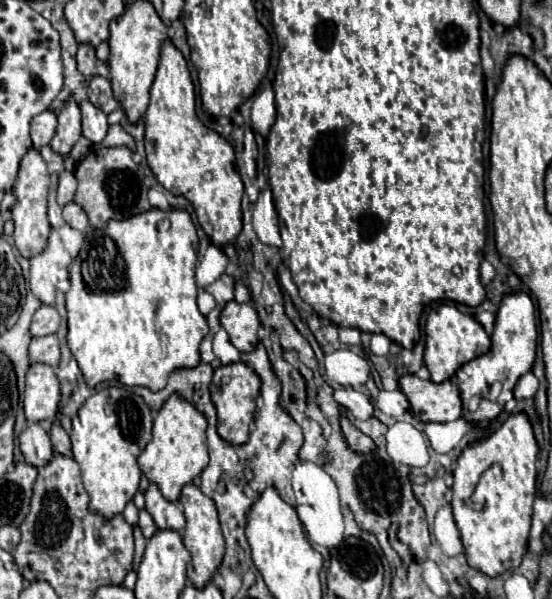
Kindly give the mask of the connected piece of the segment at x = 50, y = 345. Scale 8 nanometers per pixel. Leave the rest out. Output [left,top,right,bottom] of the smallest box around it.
[30,334,60,366]

